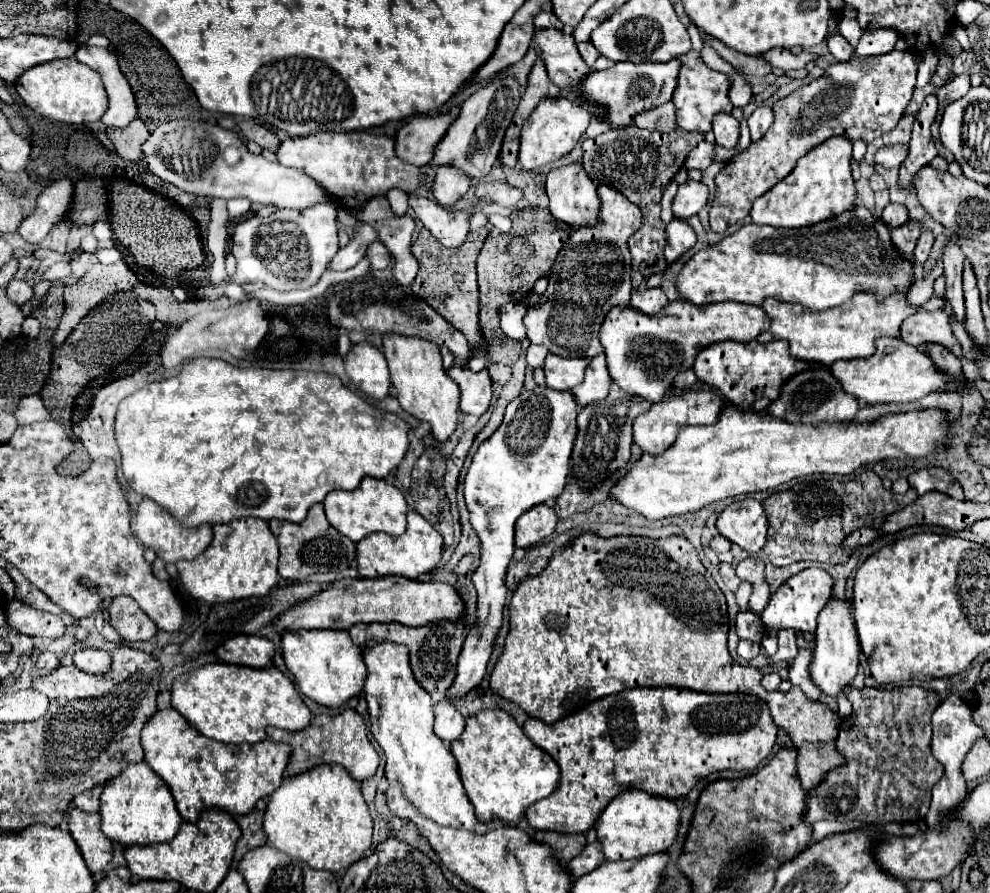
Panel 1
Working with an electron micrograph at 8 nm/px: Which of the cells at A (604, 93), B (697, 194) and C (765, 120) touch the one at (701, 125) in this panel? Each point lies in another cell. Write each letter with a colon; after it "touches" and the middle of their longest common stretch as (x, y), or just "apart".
A: touches (677, 78)
B: apart
C: apart

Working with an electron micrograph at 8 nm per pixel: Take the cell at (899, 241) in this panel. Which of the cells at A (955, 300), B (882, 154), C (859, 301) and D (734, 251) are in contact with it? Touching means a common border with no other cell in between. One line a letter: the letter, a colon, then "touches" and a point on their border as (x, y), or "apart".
A: apart
B: apart
C: apart
D: touches (895, 248)

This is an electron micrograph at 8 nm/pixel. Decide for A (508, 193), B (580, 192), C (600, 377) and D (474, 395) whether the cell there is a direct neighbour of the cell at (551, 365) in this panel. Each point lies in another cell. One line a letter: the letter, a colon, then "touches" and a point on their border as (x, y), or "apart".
A: apart
B: apart
C: touches (583, 377)
D: apart

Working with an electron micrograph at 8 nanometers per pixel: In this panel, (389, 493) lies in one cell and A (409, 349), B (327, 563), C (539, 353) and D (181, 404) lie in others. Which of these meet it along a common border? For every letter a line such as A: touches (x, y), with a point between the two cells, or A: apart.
A: apart
B: touches (335, 527)
C: apart
D: touches (354, 488)

